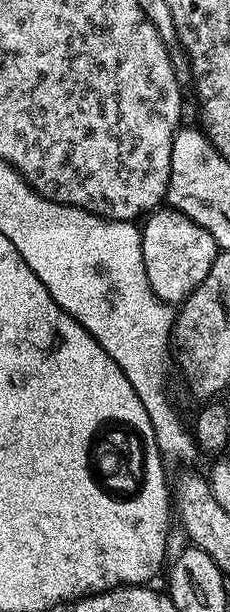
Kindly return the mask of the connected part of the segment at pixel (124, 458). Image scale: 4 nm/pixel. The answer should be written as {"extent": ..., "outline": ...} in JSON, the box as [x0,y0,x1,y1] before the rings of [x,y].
{"extent":[85,418,149,506],"outline":[[[101,418],[101,422],[93,426],[89,442],[85,442],[85,455],[85,474],[89,474],[89,482],[97,486],[98,492],[105,492],[109,502],[125,506],[129,502],[137,502],[137,498],[145,494],[145,482],[149,482],[149,446],[145,446],[145,433],[139,424],[125,422],[125,418]]]}

